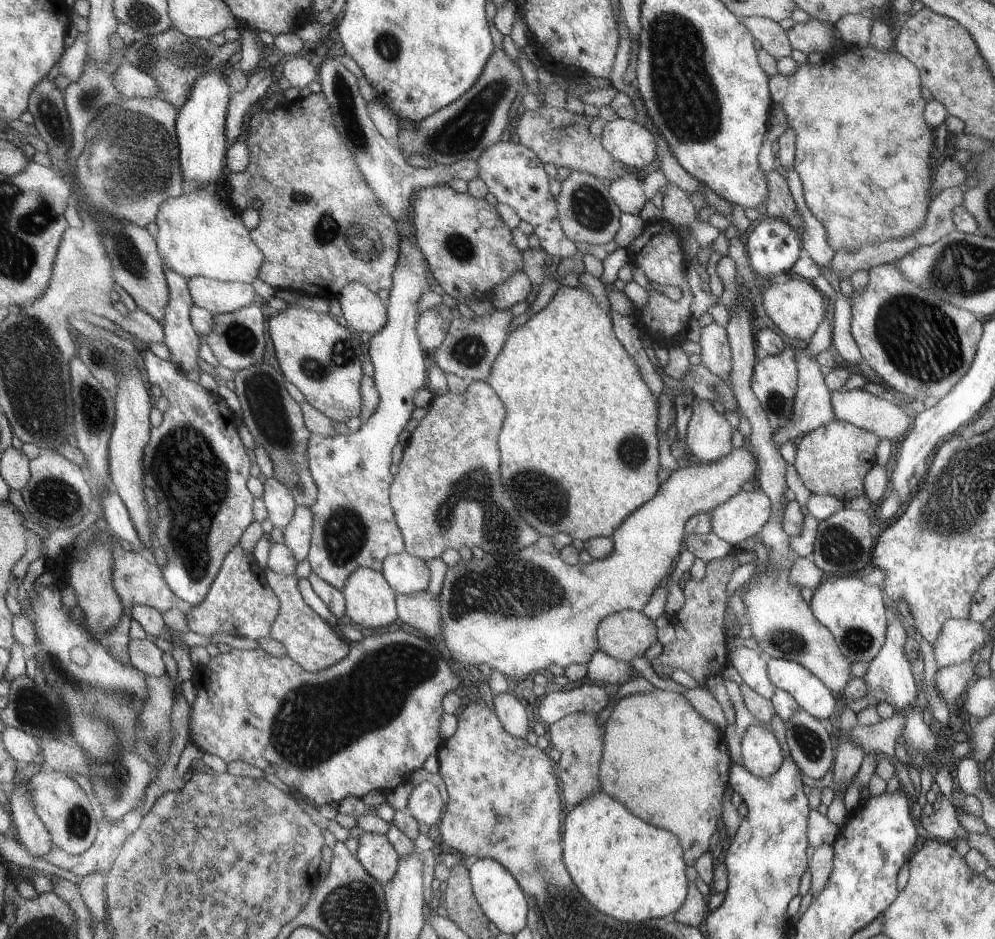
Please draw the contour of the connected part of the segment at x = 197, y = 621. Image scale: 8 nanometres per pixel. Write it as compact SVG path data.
M241 544L234 546L234 549L224 558L222 569L211 585L210 592L200 602L198 606L191 606L190 610L185 611L188 621L188 630L212 638L216 634L226 634L230 636L244 636L245 638L271 638L272 625L275 624L276 617L279 616L279 600L272 588L266 581L266 570L258 565L252 552L245 551Z

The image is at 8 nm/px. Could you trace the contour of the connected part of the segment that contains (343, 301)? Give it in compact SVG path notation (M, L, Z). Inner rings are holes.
M351 282L344 285L337 299L343 310L343 317L357 333L373 335L387 325L384 302L363 283Z

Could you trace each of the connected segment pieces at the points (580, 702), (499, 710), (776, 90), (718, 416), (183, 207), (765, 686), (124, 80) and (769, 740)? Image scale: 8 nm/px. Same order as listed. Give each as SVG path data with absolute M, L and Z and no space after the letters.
M584 684L565 692L557 691L545 695L539 704L541 722L546 728L567 714L592 712L597 714L608 704L609 695L604 688L594 684Z
M504 692L494 694L493 703L495 713L508 734L512 734L516 738L526 738L531 722L525 703L519 701L510 693Z
M846 45L843 51L833 51L826 57L822 66L801 64L792 76L776 73L772 76L771 91L772 98L782 104L786 112L787 122L796 132L795 138L795 160L794 169L798 172L803 182L803 196L808 208L814 217L822 223L826 230L826 239L834 252L858 252L864 246L878 246L886 240L904 240L906 236L920 230L926 222L928 212L928 186L932 186L932 130L924 122L924 98L920 94L920 70L908 58L904 58L896 50L878 50L868 45L866 48L860 46Z
M696 398L687 426L687 448L702 463L718 462L733 449L734 430L720 407L711 401Z
M214 184L208 188L186 189L180 196L168 198L164 201L160 213L156 217L158 225L157 247L163 260L163 266L168 270L178 272L186 280L194 276L208 277L221 281L236 281L252 283L259 276L263 268L264 254L259 246L252 240L250 229L239 222L238 213L241 208L224 202L222 198L216 198Z
M736 647L728 654L728 664L734 666L744 683L756 694L771 699L777 688L768 678L768 657L748 647Z
M127 62L116 72L114 84L123 96L130 98L156 98L160 92L157 82L151 76Z
M757 722L742 736L744 768L756 778L771 777L783 764L785 749L780 747L770 727Z

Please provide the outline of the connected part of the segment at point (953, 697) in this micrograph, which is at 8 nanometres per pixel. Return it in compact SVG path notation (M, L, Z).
M970 660L962 664L953 664L938 669L933 677L932 686L936 686L946 700L946 704L955 706L965 692L965 689L975 678L976 664Z

